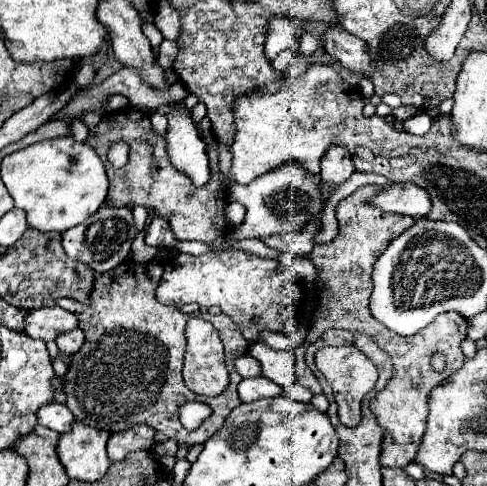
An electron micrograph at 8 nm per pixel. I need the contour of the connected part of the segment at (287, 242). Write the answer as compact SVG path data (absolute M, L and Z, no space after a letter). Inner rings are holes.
M311 219L302 231L297 233L277 234L265 237L263 242L272 249L277 251L288 251L296 256L307 256L307 253L313 249L313 243L315 243L315 235L321 231L321 223Z

